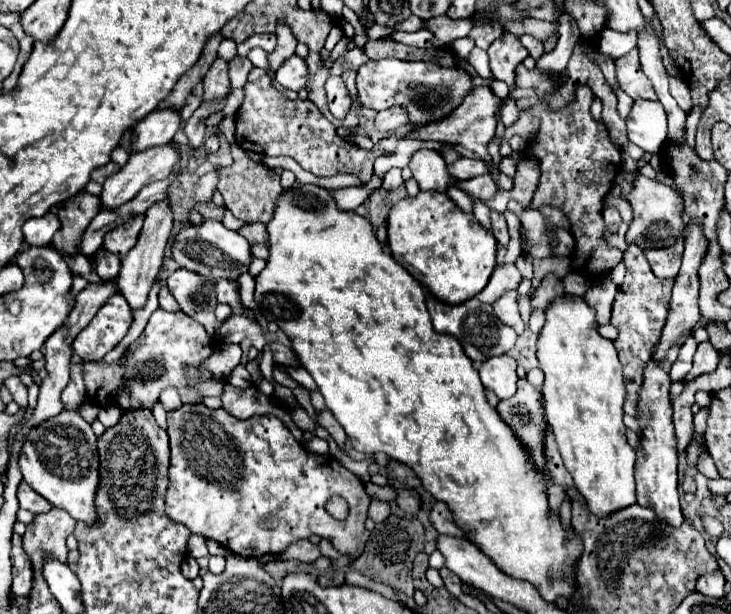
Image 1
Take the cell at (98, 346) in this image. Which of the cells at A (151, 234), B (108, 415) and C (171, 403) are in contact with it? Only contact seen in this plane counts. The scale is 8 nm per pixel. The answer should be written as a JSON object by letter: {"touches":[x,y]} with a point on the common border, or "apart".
{"A":{"touches":[126,301]},"B":"apart","C":"apart"}

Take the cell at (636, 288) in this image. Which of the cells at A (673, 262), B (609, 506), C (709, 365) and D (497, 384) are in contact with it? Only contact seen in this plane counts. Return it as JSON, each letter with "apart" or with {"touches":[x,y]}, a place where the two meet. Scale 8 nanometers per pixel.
{"A":{"touches":[652,270]},"B":{"touches":[622,375]},"C":"apart","D":"apart"}

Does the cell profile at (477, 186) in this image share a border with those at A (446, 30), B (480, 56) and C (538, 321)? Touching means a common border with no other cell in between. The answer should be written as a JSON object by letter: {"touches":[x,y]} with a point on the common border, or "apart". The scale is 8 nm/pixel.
{"A":"apart","B":"apart","C":"apart"}

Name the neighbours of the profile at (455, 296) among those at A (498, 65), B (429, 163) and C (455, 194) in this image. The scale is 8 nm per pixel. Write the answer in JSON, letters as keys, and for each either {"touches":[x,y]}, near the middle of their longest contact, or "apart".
{"A":"apart","B":{"touches":[433,190]},"C":{"touches":[456,204]}}

